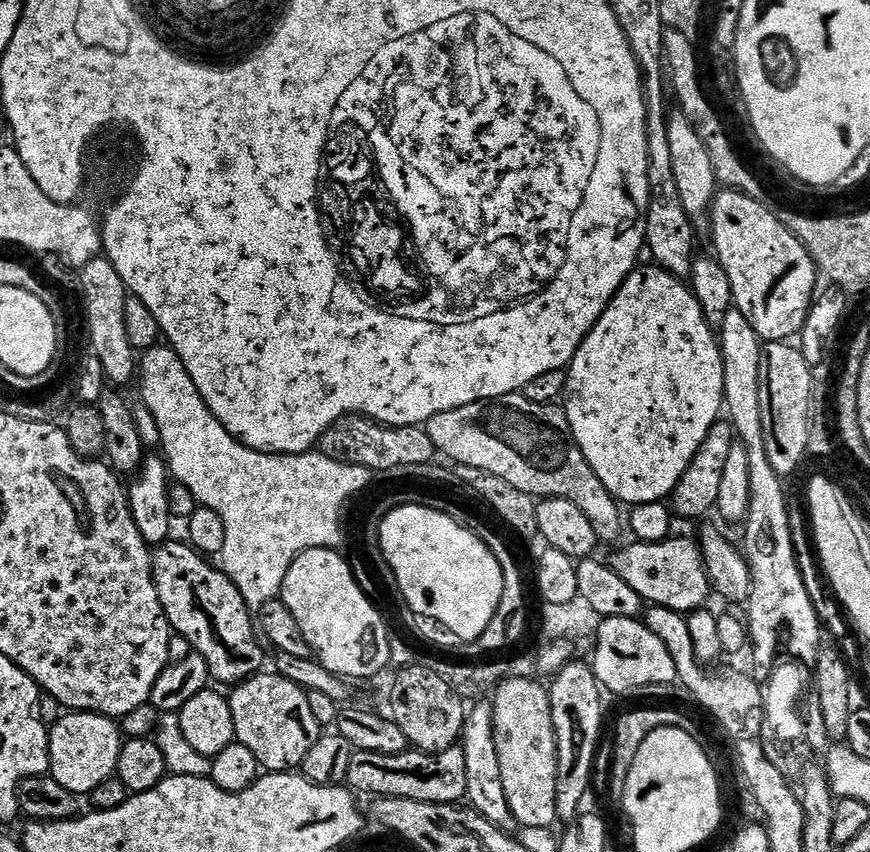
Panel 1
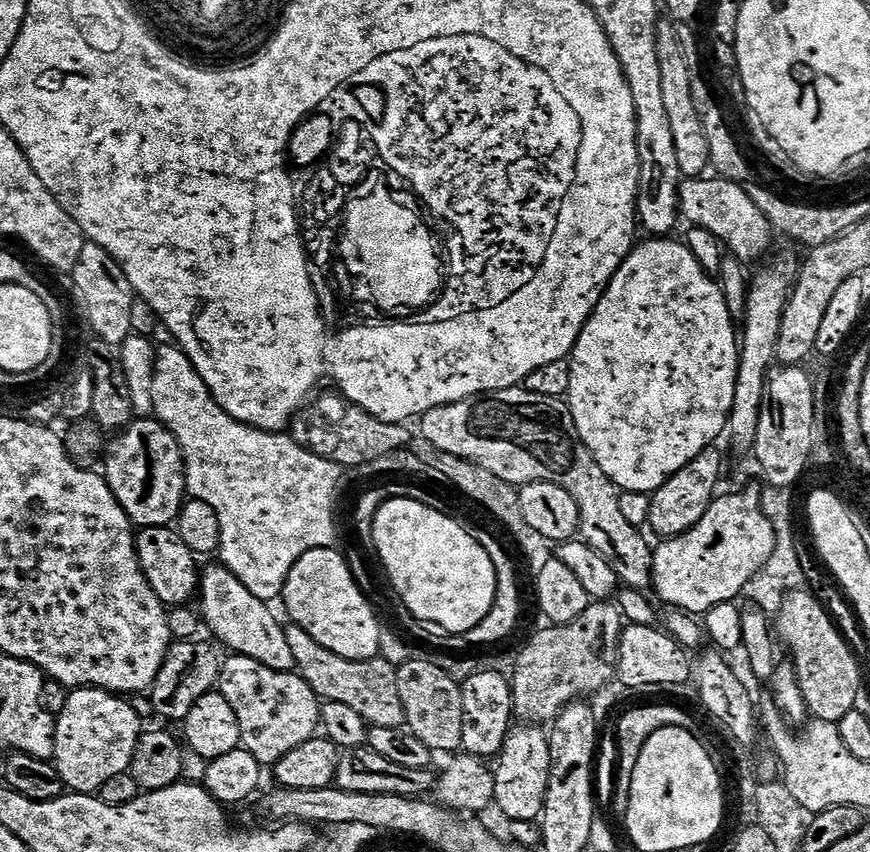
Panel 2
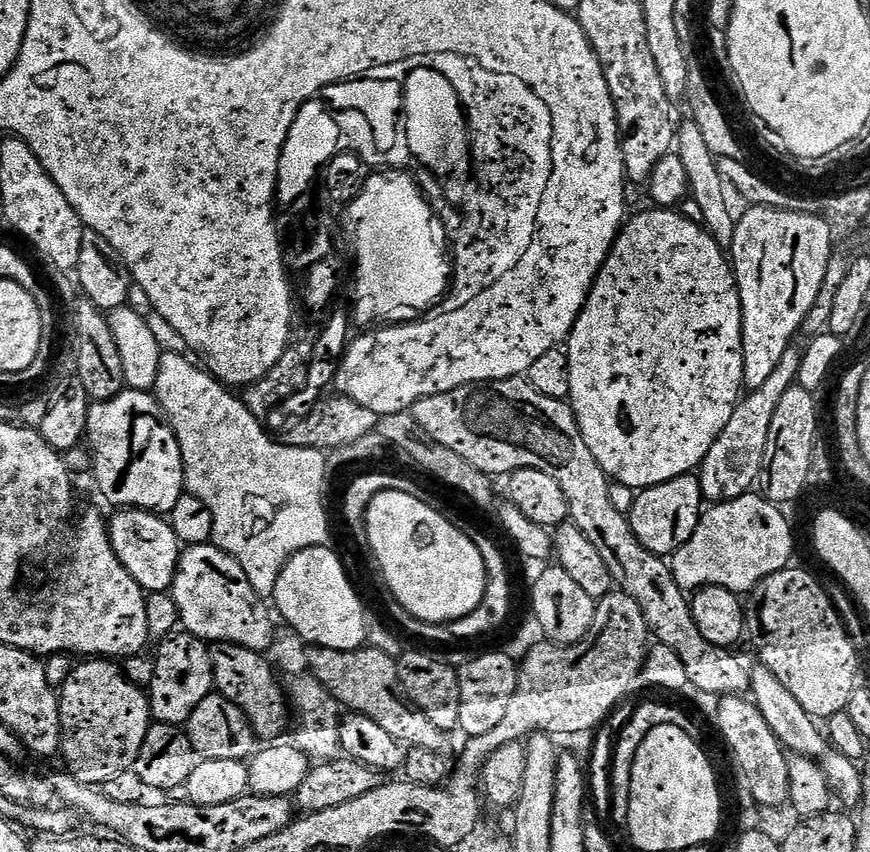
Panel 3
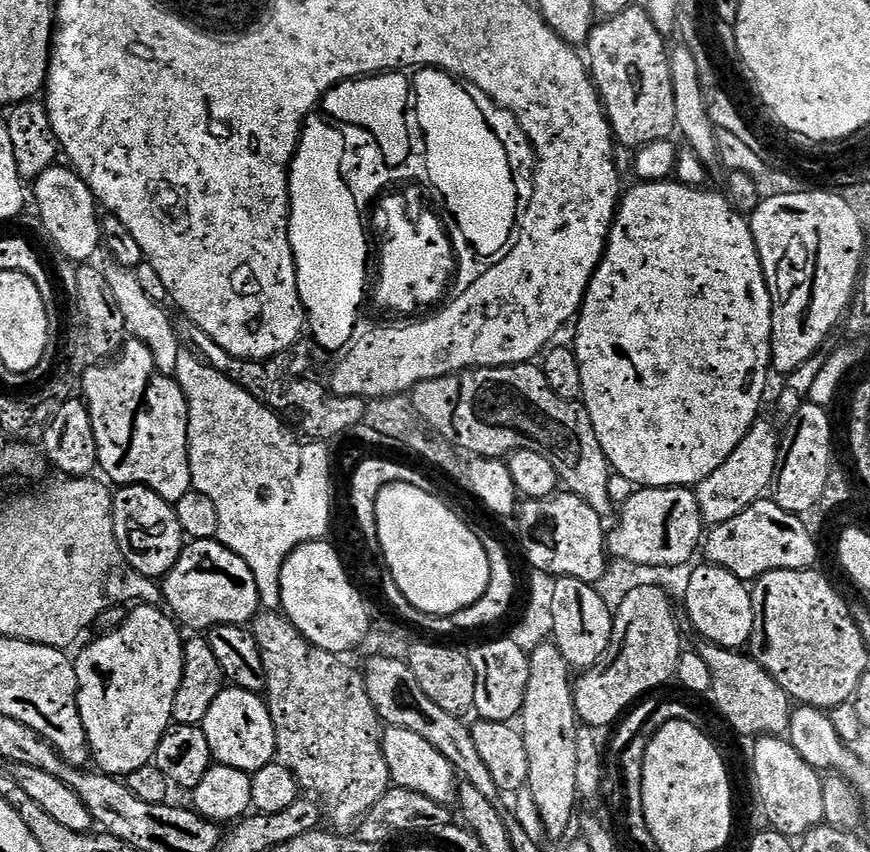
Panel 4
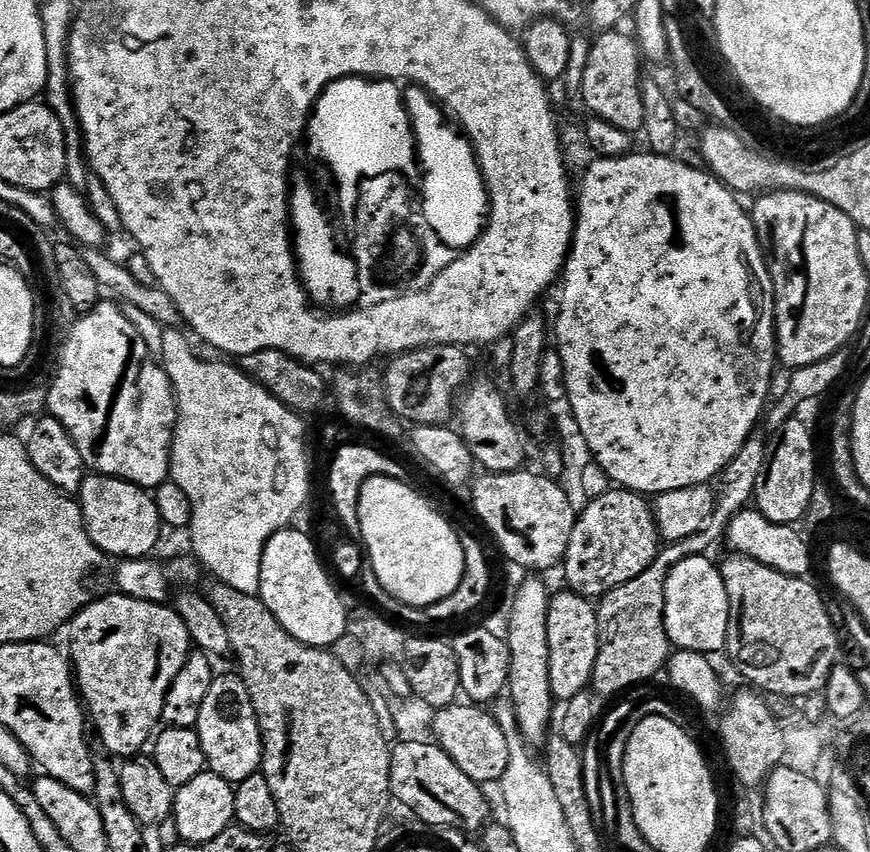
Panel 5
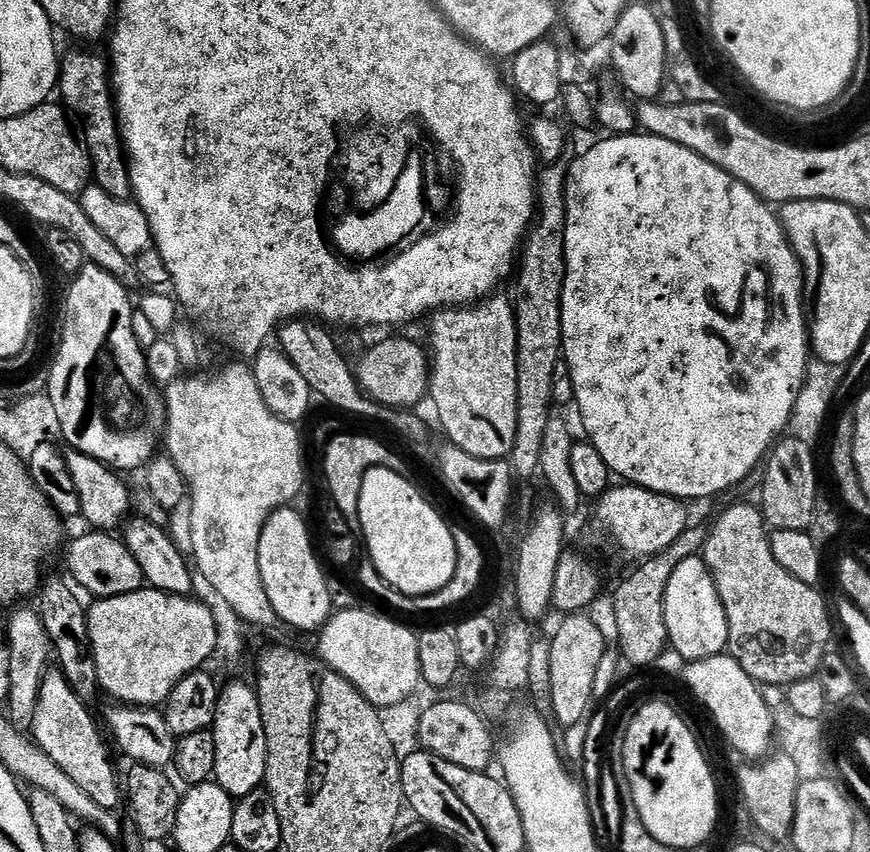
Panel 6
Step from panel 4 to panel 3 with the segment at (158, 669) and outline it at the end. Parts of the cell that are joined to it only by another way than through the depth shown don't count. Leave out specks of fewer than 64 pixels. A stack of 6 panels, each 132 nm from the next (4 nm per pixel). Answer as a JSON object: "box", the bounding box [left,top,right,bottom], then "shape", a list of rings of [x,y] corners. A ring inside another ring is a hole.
{"box":[59,658,154,786],"shape":[[[88,658],[68,676],[64,692],[59,693],[60,723],[62,725],[62,756],[68,759],[67,771],[84,784],[103,786],[114,774],[129,771],[135,765],[142,750],[144,739],[154,723],[150,696],[132,680],[124,677],[119,663],[108,658]]]}

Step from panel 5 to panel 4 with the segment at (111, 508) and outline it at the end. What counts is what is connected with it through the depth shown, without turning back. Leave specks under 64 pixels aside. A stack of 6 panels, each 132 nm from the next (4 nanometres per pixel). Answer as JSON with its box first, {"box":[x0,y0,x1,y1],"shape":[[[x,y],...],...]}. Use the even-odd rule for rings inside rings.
{"box":[112,486,186,578],"shape":[[[124,486],[119,492],[112,497],[112,521],[122,554],[127,556],[132,571],[140,573],[141,577],[164,578],[178,562],[186,545],[186,535],[175,507],[149,488]]]}

